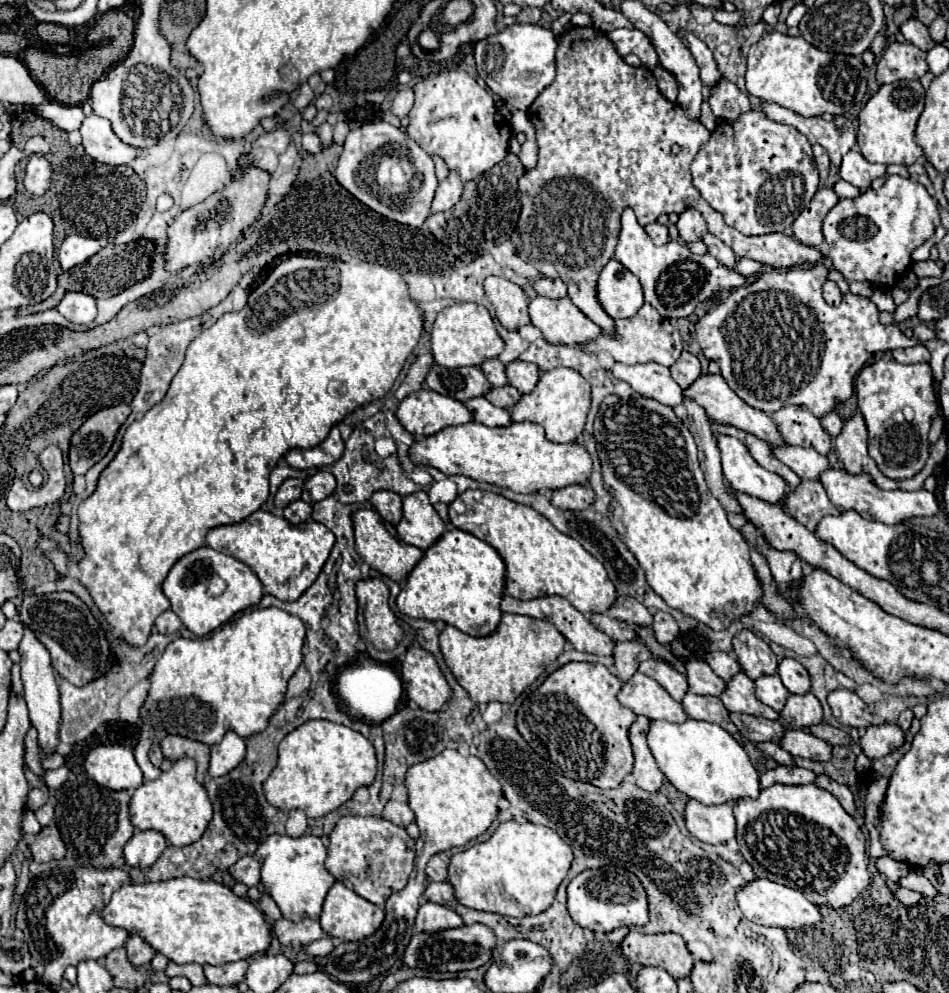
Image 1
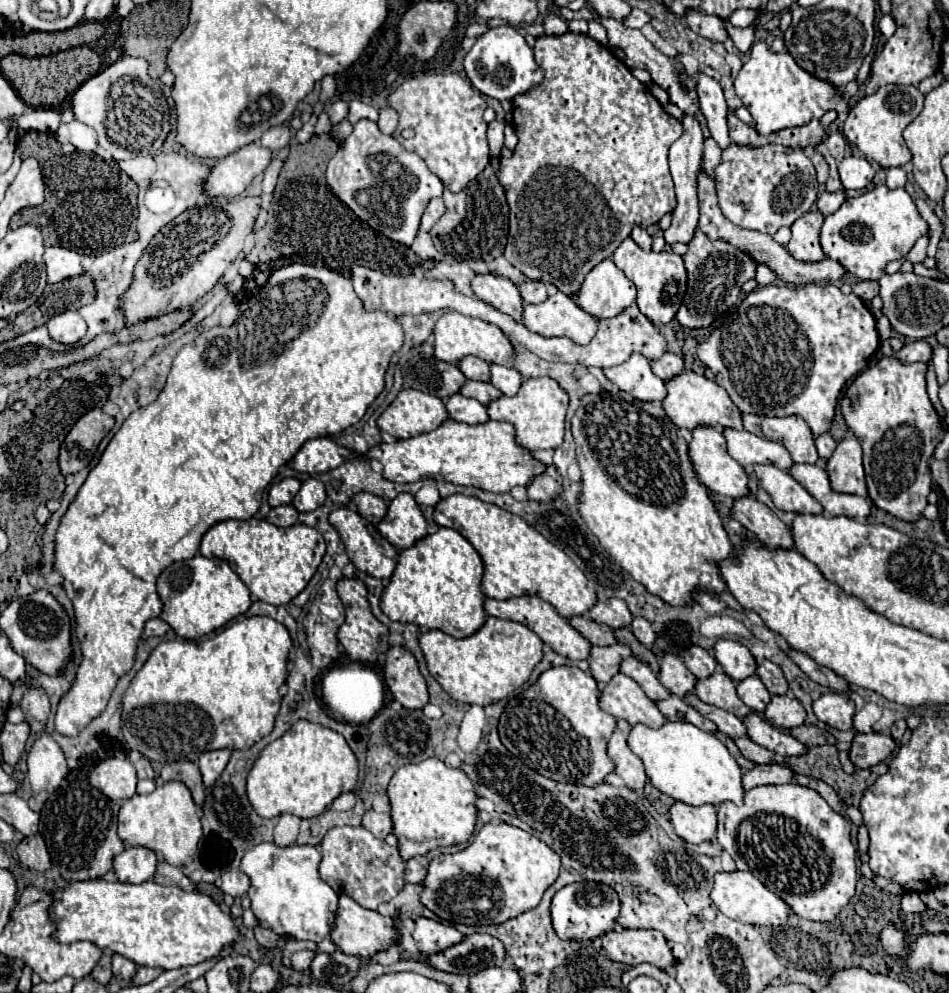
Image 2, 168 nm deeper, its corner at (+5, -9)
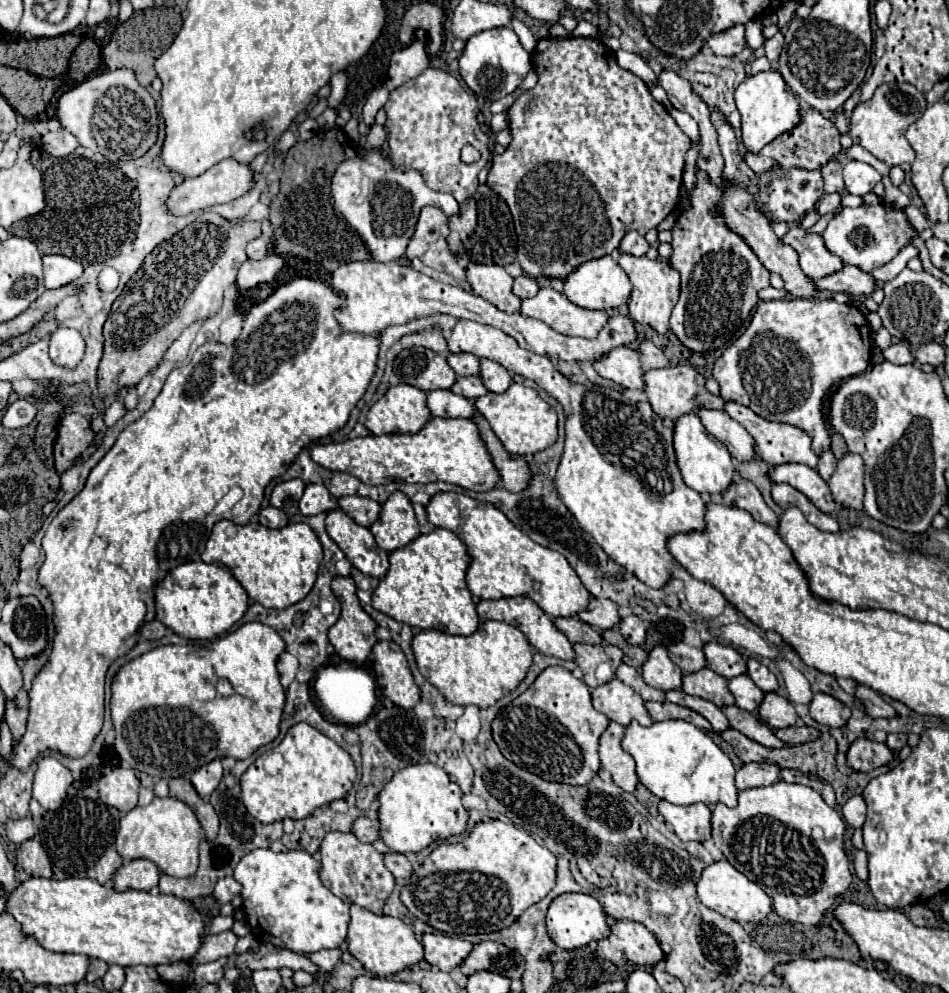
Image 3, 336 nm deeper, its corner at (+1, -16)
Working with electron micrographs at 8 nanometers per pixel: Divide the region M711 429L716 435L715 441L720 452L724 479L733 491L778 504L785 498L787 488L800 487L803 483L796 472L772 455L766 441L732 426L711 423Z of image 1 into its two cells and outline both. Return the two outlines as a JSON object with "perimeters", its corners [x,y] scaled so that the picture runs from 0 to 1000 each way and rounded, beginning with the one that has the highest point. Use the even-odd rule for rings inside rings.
{"perimeters":[[[[749,426],[749,432],[754,439],[764,437],[778,441],[778,444],[782,445],[782,447],[788,451],[788,455],[790,455],[792,461],[795,461],[803,471],[807,471],[810,475],[816,475],[816,477],[820,477],[820,479],[824,480],[824,482],[829,485],[830,491],[843,490],[844,486],[846,486],[839,475],[835,474],[832,470],[813,458],[811,449],[807,444],[801,443],[801,441],[793,437],[784,435],[784,433],[778,433],[778,431],[772,431],[771,429]]],[[[758,437],[753,444],[759,455],[763,482],[772,494],[789,497],[810,507],[824,507],[830,491],[824,480],[803,471],[778,441]]]]}

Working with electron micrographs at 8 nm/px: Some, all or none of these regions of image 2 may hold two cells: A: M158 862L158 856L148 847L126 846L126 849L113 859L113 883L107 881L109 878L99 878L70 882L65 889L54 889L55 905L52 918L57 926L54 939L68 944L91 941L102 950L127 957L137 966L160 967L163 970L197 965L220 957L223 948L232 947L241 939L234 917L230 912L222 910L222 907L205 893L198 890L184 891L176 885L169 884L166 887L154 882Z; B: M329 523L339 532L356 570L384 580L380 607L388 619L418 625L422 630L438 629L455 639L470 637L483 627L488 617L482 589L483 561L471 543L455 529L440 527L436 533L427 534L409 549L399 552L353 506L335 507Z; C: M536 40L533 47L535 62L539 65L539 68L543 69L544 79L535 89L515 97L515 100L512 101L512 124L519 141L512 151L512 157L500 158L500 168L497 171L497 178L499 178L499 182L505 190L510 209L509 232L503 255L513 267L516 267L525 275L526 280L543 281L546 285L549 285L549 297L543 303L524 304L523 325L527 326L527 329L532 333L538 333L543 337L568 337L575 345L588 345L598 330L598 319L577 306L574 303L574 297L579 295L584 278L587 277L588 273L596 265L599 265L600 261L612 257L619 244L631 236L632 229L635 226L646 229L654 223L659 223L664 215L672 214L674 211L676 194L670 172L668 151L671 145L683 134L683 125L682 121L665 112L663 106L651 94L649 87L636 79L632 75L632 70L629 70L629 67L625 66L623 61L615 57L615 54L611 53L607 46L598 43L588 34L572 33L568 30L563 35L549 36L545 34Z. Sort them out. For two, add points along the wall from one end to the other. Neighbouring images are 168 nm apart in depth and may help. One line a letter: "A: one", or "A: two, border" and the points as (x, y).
A: two, border (114, 879), (133, 883), (152, 880)
B: two, border (399, 552), (398, 561), (387, 583)
C: two, border (549, 287), (553, 286), (573, 298)

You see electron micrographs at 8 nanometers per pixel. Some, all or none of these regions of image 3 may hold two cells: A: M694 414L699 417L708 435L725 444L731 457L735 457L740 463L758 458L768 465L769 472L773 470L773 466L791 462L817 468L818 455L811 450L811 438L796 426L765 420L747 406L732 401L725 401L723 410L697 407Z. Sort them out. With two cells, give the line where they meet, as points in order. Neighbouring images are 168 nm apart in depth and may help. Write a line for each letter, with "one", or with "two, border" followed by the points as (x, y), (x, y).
A: two, border (723, 409), (751, 437), (754, 442), (754, 453), (757, 457)

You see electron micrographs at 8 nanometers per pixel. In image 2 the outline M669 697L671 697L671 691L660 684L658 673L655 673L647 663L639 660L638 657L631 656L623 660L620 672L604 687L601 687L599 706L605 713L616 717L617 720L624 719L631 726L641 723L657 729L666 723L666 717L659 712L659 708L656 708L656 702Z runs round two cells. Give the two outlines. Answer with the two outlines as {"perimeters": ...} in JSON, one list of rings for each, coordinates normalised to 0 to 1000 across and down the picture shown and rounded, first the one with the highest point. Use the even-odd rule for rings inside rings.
{"perimeters":[[[[665,661],[658,664],[653,671],[653,677],[669,685],[673,693],[678,694],[684,704],[688,707],[699,706],[707,702],[707,696],[694,687],[693,678],[690,678],[682,668]]],[[[652,677],[636,692],[633,692],[631,711],[650,725],[658,724],[665,731],[683,730],[694,733],[702,728],[702,722],[691,713],[691,707],[682,702],[669,685]]]]}

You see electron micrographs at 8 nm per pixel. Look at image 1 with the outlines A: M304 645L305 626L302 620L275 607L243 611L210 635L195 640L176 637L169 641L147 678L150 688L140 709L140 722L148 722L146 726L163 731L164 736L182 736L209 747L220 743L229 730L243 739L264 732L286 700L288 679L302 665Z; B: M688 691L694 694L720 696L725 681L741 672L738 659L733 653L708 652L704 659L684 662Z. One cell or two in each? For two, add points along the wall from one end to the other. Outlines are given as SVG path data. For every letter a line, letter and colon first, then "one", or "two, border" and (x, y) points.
A: one
B: two, border (703, 659), (717, 675), (725, 680)

